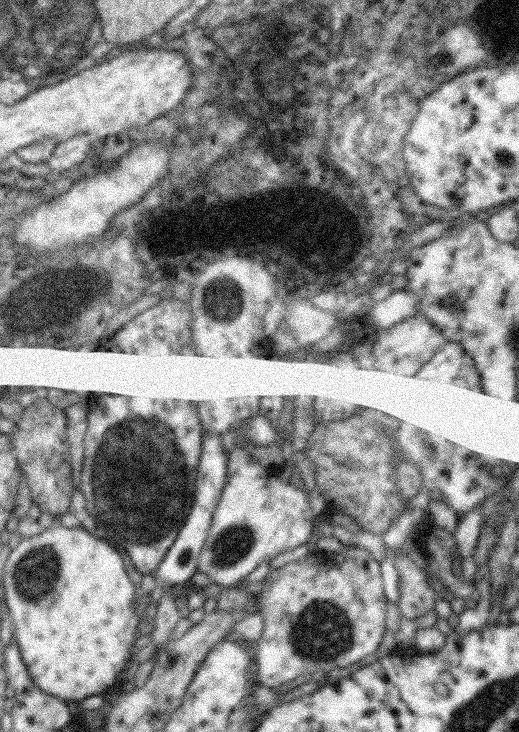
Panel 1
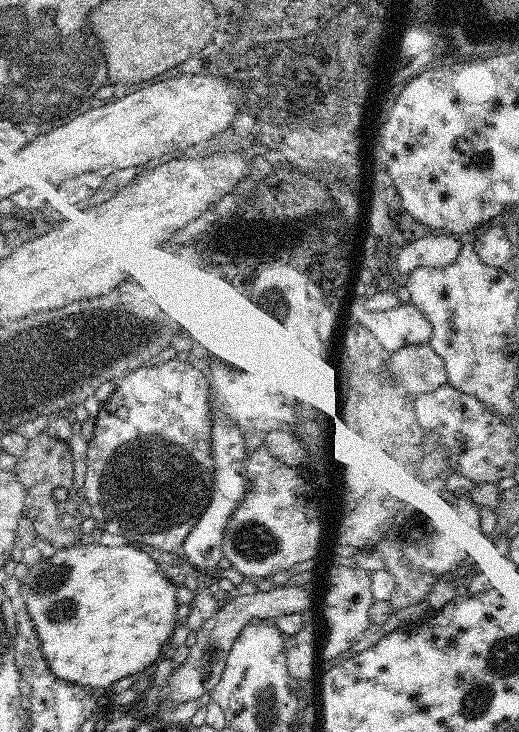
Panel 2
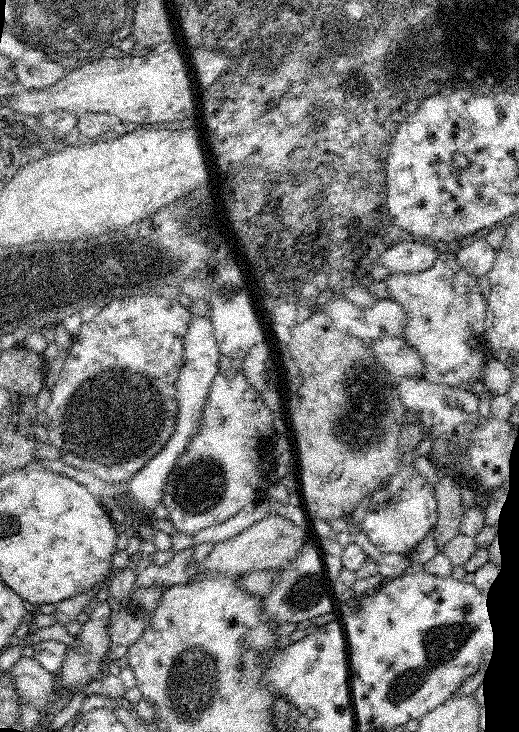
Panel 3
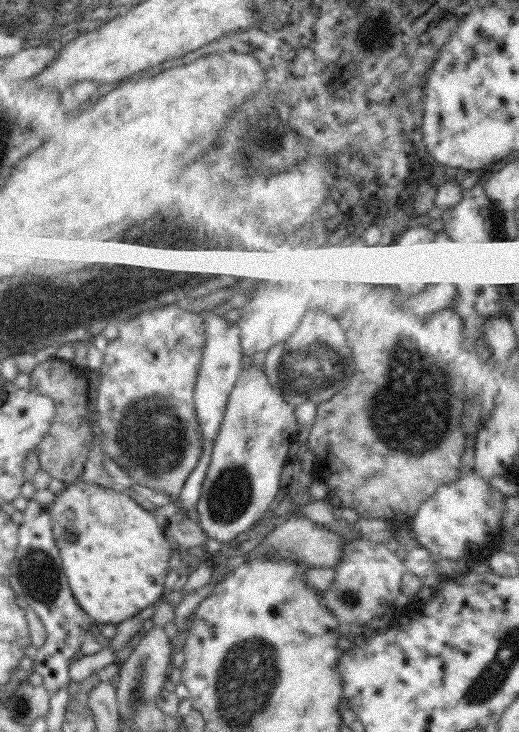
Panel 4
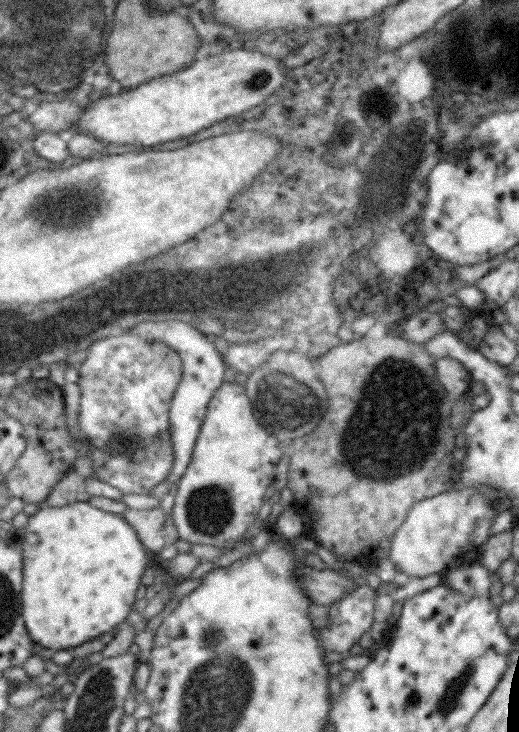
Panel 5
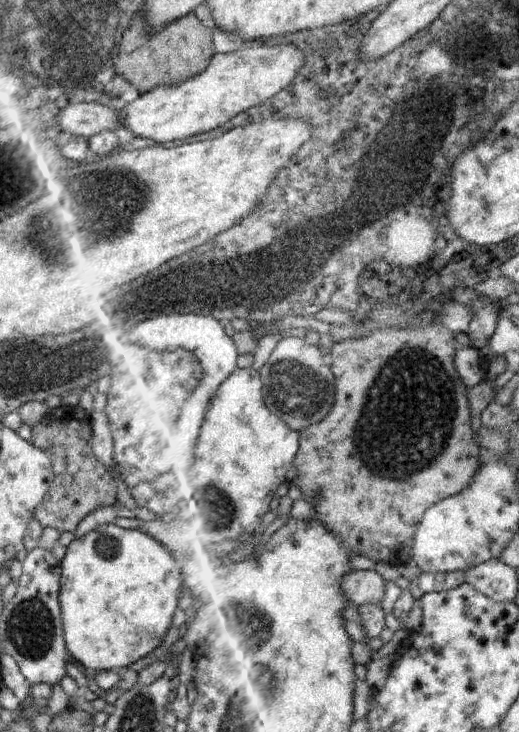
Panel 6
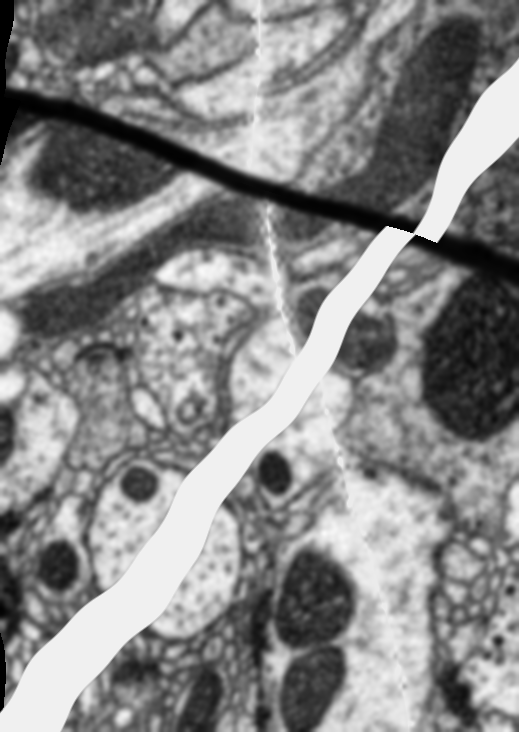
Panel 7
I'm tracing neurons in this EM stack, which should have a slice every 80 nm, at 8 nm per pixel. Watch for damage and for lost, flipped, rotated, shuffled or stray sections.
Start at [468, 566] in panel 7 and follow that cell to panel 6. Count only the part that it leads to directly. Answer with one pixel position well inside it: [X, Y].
[362, 588]

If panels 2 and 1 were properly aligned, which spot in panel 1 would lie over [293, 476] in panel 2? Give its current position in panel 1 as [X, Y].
[259, 456]

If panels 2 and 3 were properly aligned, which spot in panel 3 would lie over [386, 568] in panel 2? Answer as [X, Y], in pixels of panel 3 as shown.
[354, 535]

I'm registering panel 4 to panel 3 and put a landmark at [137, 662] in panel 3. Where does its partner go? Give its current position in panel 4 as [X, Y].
[188, 669]

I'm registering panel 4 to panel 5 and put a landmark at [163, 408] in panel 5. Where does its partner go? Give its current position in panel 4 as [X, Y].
[185, 397]

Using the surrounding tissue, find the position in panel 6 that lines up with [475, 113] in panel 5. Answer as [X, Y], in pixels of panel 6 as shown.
[489, 93]

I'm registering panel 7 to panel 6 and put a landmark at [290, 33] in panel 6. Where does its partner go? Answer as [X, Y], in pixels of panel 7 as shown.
[315, 3]

